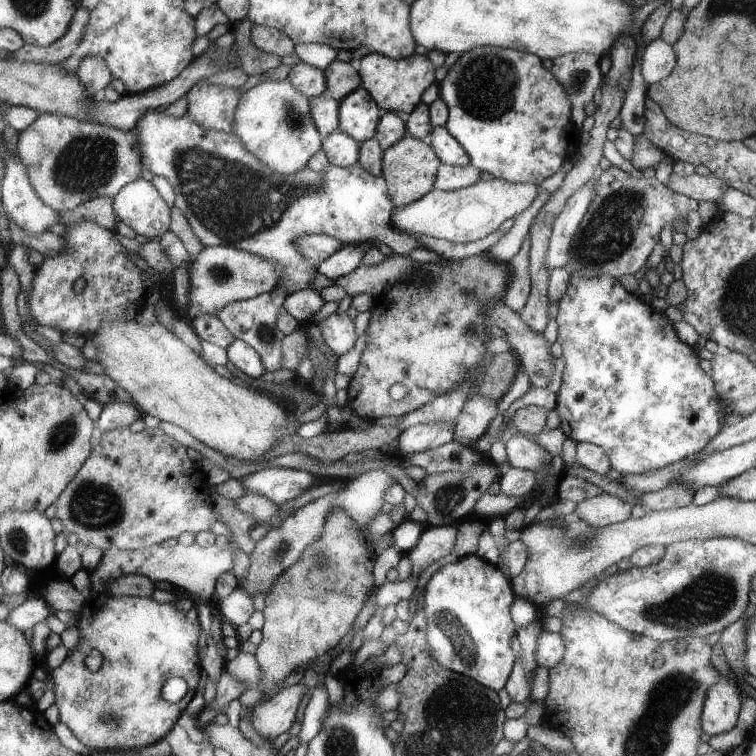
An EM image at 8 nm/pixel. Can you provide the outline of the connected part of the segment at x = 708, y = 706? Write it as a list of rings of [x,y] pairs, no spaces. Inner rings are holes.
[[[722,675],[714,686],[708,688],[706,694],[701,714],[702,730],[710,736],[729,732],[737,725],[742,704],[738,686]]]

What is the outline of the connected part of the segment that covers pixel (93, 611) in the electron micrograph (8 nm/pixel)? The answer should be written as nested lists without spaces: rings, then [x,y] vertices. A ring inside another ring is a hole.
[[[130,595],[89,598],[78,613],[77,627],[80,630],[80,642],[70,650],[64,662],[58,668],[48,669],[48,684],[54,688],[55,704],[59,710],[59,722],[64,723],[72,734],[89,749],[102,752],[138,751],[162,740],[188,702],[193,698],[192,683],[200,682],[200,660],[196,654],[196,640],[200,636],[198,622],[190,622],[182,610],[174,603],[154,602],[152,597],[131,597]],[[100,650],[104,664],[98,672],[92,672],[84,664],[88,652]],[[170,678],[182,678],[190,689],[178,702],[168,702],[162,698],[162,686]]]

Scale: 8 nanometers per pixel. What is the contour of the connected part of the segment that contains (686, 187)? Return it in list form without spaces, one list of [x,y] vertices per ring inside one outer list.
[[[697,173],[688,176],[678,176],[671,174],[667,186],[671,192],[678,193],[688,198],[693,198],[696,202],[700,200],[710,200],[710,202],[720,202],[724,192],[728,190],[728,184],[716,178],[714,174],[701,176]]]

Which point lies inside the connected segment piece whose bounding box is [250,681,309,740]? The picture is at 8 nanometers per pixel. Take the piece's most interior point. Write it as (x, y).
(270, 718)

